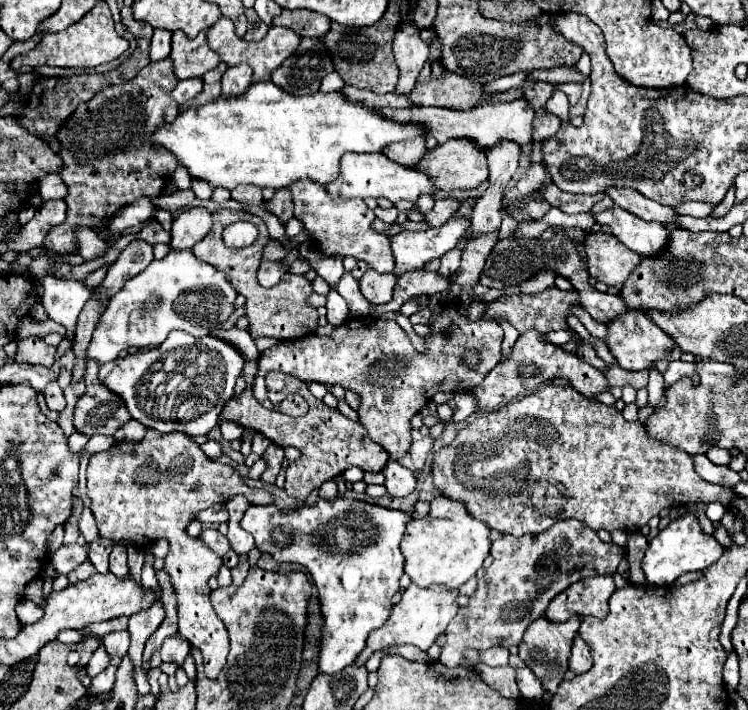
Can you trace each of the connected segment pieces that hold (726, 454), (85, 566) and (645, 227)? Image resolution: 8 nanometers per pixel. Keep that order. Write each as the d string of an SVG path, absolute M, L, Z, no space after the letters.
M709 448L705 452L705 456L713 462L713 464L723 464L727 466L731 462L731 452L729 450L723 450L723 448Z
M85 560L81 566L77 566L67 578L69 578L69 582L71 584L75 584L75 582L79 582L79 580L85 580L85 578L89 578L91 574L95 574L95 566L89 562L89 560Z
M621 208L595 214L595 222L609 226L617 240L639 256L661 256L665 244L669 244L669 230L663 224L637 220L637 216L631 216Z

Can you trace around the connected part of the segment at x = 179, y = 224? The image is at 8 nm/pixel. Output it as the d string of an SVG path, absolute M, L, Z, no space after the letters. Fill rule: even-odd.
M191 208L181 212L173 220L171 228L171 248L185 250L193 248L195 242L203 240L211 230L211 212L205 208Z

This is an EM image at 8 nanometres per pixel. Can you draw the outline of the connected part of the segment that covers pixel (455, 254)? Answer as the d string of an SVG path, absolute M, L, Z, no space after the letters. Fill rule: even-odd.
M453 248L453 252L447 252L441 258L441 268L437 270L437 274L441 274L443 278L449 278L451 274L457 272L459 264L461 264L461 248Z

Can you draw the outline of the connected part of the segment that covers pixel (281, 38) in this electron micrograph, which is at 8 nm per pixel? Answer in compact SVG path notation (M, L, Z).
M221 16L221 18L217 20L217 24L213 24L213 26L207 30L207 44L209 44L209 48L211 48L213 52L217 52L217 54L221 56L221 60L227 62L229 66L237 66L237 64L241 64L241 62L247 62L247 64L253 68L253 72L255 72L255 76L253 76L255 82L257 82L257 80L271 80L271 72L273 72L275 68L279 68L281 62L283 62L285 58L289 58L289 56L295 52L295 48L299 46L299 40L301 40L301 36L297 36L297 34L295 34L293 30L289 30L289 28L269 26L269 30L267 30L267 34L265 34L263 40L259 40L259 42L247 42L247 40L243 40L243 38L239 38L239 36L235 34L233 22L231 22L229 18L225 18L225 16Z

